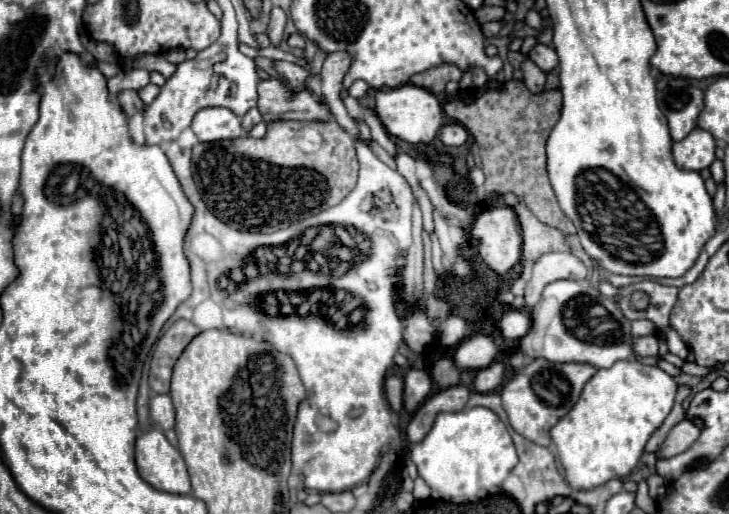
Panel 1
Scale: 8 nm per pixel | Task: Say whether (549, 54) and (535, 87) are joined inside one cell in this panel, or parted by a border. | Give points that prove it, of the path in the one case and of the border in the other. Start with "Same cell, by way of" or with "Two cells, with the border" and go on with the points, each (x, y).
Two cells, with the border (527, 58), (530, 58), (534, 63), (536, 63), (536, 65), (538, 65), (538, 67), (542, 71), (544, 71), (544, 73), (547, 74)

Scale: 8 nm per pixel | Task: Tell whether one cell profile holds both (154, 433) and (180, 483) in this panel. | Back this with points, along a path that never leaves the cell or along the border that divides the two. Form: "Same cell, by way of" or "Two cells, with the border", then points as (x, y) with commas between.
Same cell, by way of (150, 451), (175, 481)

